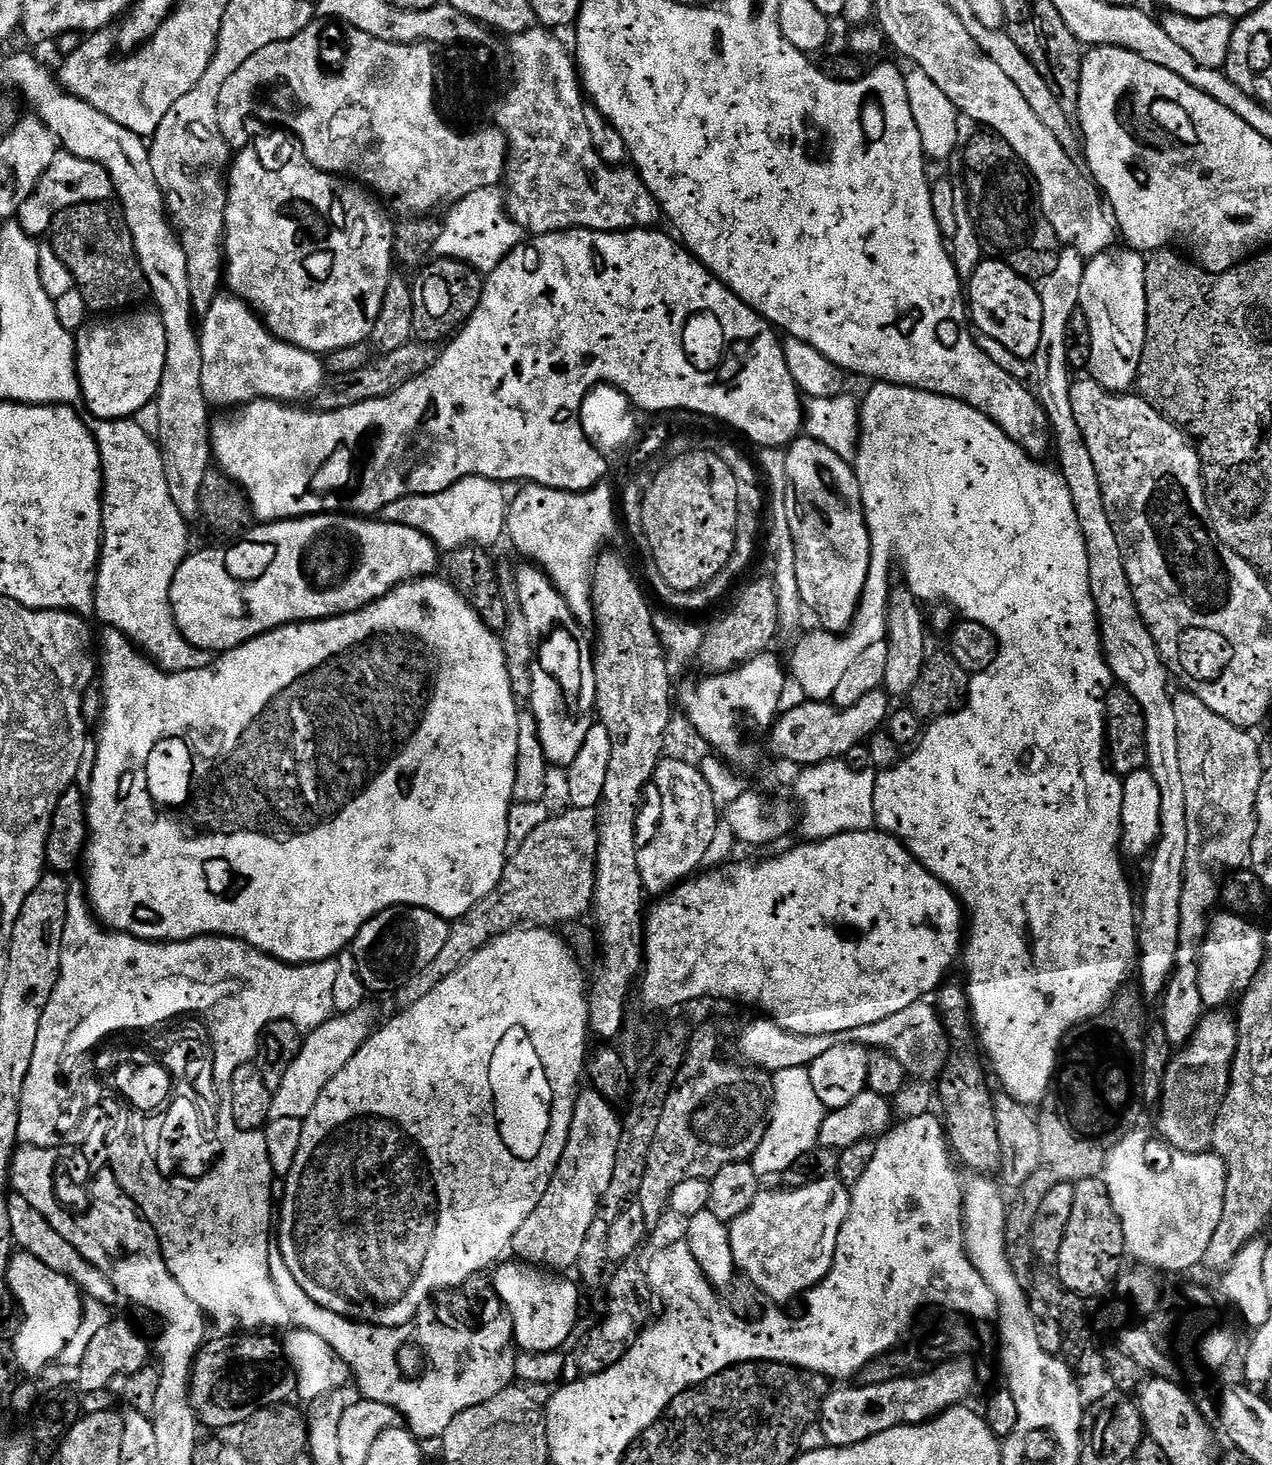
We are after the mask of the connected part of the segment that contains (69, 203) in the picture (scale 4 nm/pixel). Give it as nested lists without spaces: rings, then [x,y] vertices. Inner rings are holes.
[[[58,154],[32,191],[32,196],[20,208],[18,213],[18,227],[27,236],[40,238],[52,226],[52,219],[62,210],[73,208],[79,204],[103,204],[111,201],[114,196],[112,182],[107,171],[92,161],[80,160],[69,154]]]

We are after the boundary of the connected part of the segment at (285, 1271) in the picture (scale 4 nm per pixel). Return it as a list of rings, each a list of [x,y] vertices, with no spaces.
[[[274,1240],[270,1244],[270,1272],[271,1280],[278,1292],[280,1292],[280,1306],[283,1306],[288,1314],[290,1323],[297,1329],[318,1334],[333,1348],[335,1354],[346,1362],[351,1377],[364,1400],[382,1402],[395,1408],[397,1413],[406,1421],[405,1427],[416,1439],[427,1442],[428,1439],[438,1440],[443,1436],[446,1426],[462,1410],[470,1406],[481,1405],[482,1402],[492,1398],[492,1392],[452,1392],[450,1396],[439,1396],[440,1392],[432,1389],[428,1382],[419,1382],[417,1378],[402,1378],[398,1380],[398,1332],[387,1325],[367,1324],[364,1321],[349,1320],[348,1317],[334,1314],[309,1298],[298,1282],[294,1274],[290,1272],[285,1258],[282,1256],[279,1241]]]

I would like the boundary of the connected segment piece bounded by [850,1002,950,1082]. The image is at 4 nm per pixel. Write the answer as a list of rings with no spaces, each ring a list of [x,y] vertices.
[[[928,1002],[906,1006],[906,1010],[898,1010],[898,1014],[890,1014],[890,1018],[882,1018],[882,1022],[870,1022],[870,1026],[858,1026],[850,1034],[850,1040],[861,1048],[889,1052],[901,1062],[913,1081],[939,1081],[950,1064],[949,1029],[939,1011],[933,1005],[931,1008]]]

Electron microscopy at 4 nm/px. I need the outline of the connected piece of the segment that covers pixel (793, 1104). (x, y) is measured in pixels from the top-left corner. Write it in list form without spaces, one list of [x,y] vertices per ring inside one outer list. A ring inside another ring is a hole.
[[[808,1068],[778,1070],[772,1076],[773,1096],[771,1113],[768,1117],[768,1129],[761,1144],[750,1159],[756,1175],[761,1178],[776,1176],[787,1168],[792,1168],[812,1147],[816,1148],[820,1139],[826,1109],[814,1094],[814,1082],[810,1082]]]

